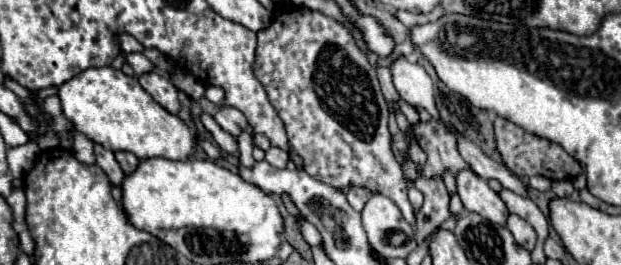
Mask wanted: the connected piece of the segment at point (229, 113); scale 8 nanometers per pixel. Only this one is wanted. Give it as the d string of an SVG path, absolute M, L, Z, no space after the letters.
M225 104L219 106L219 110L217 110L217 114L213 118L231 136L239 136L239 132L247 128L247 118L243 116L241 110L237 110L233 106L225 106Z

